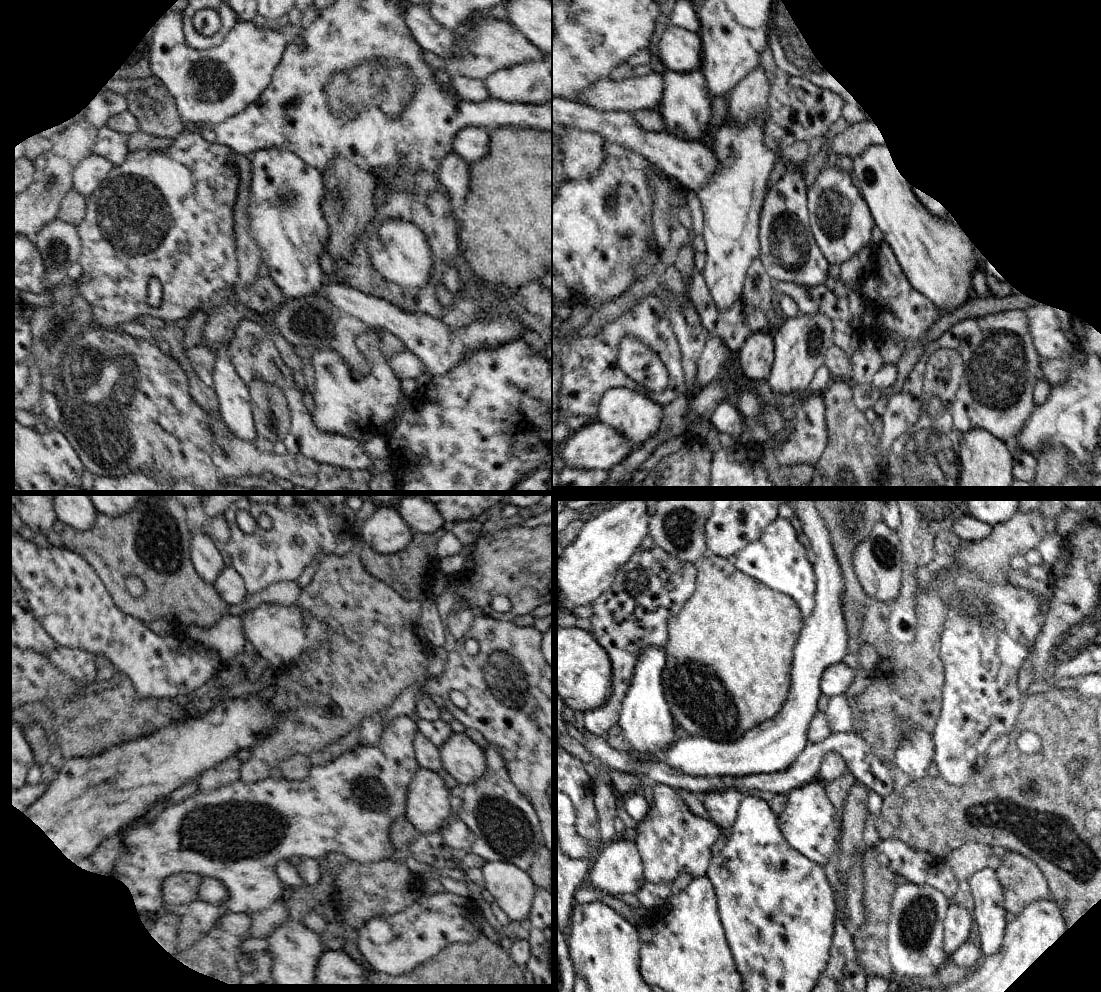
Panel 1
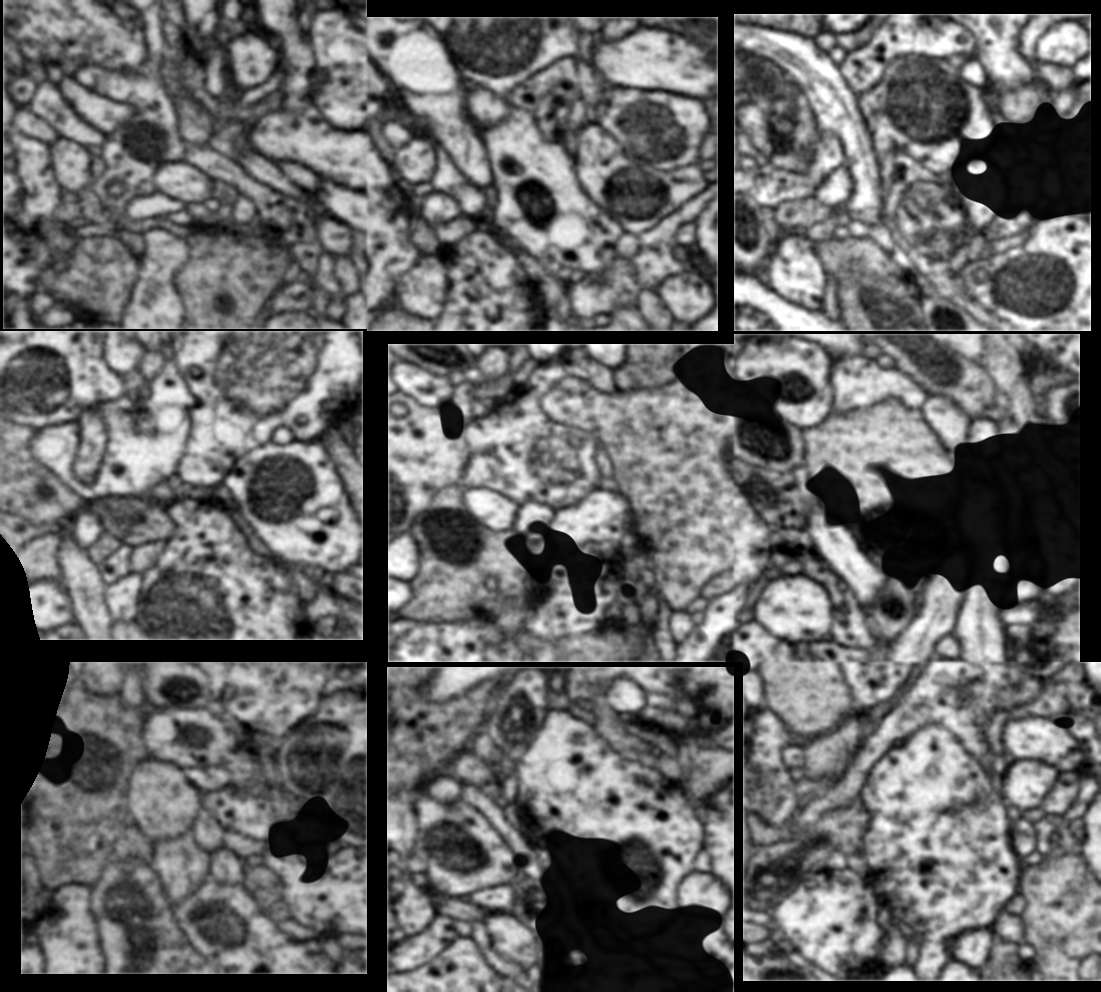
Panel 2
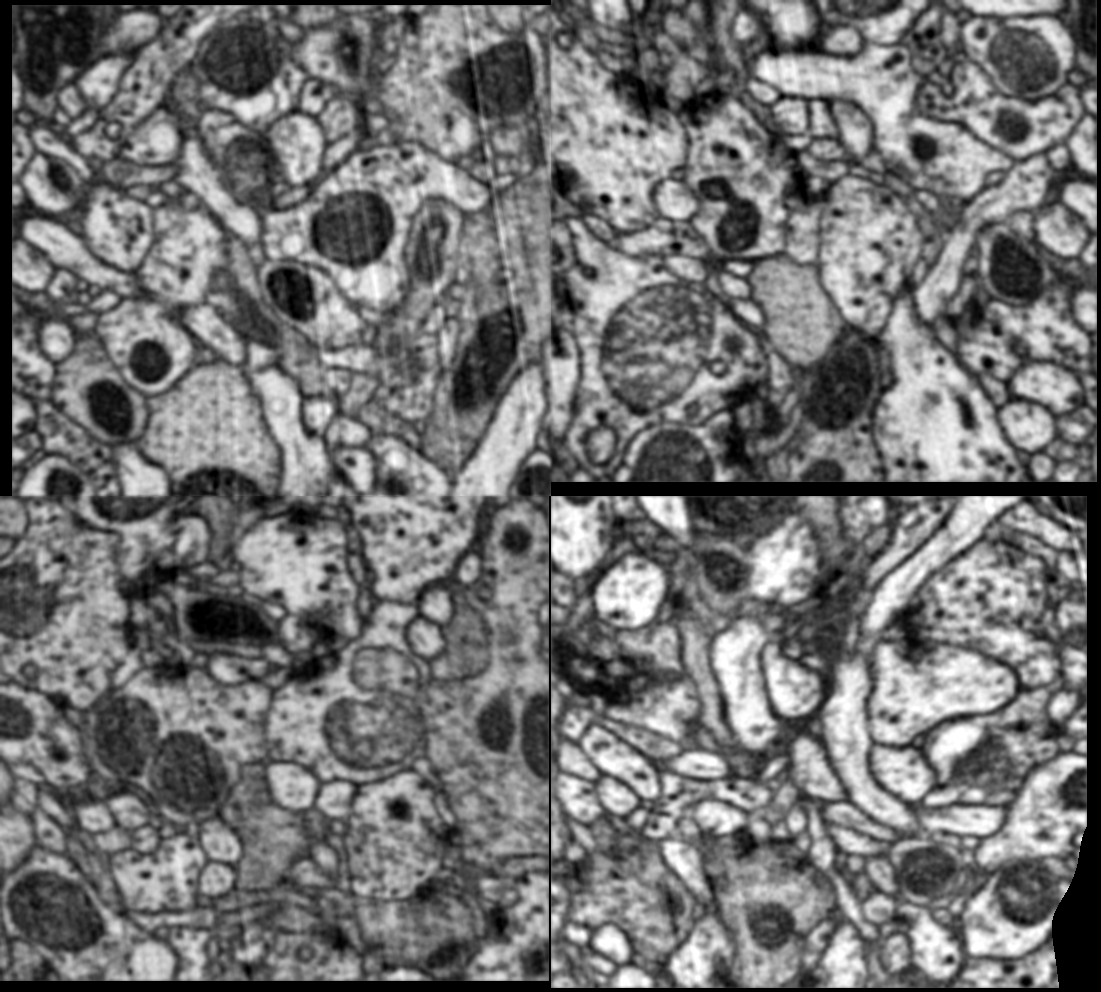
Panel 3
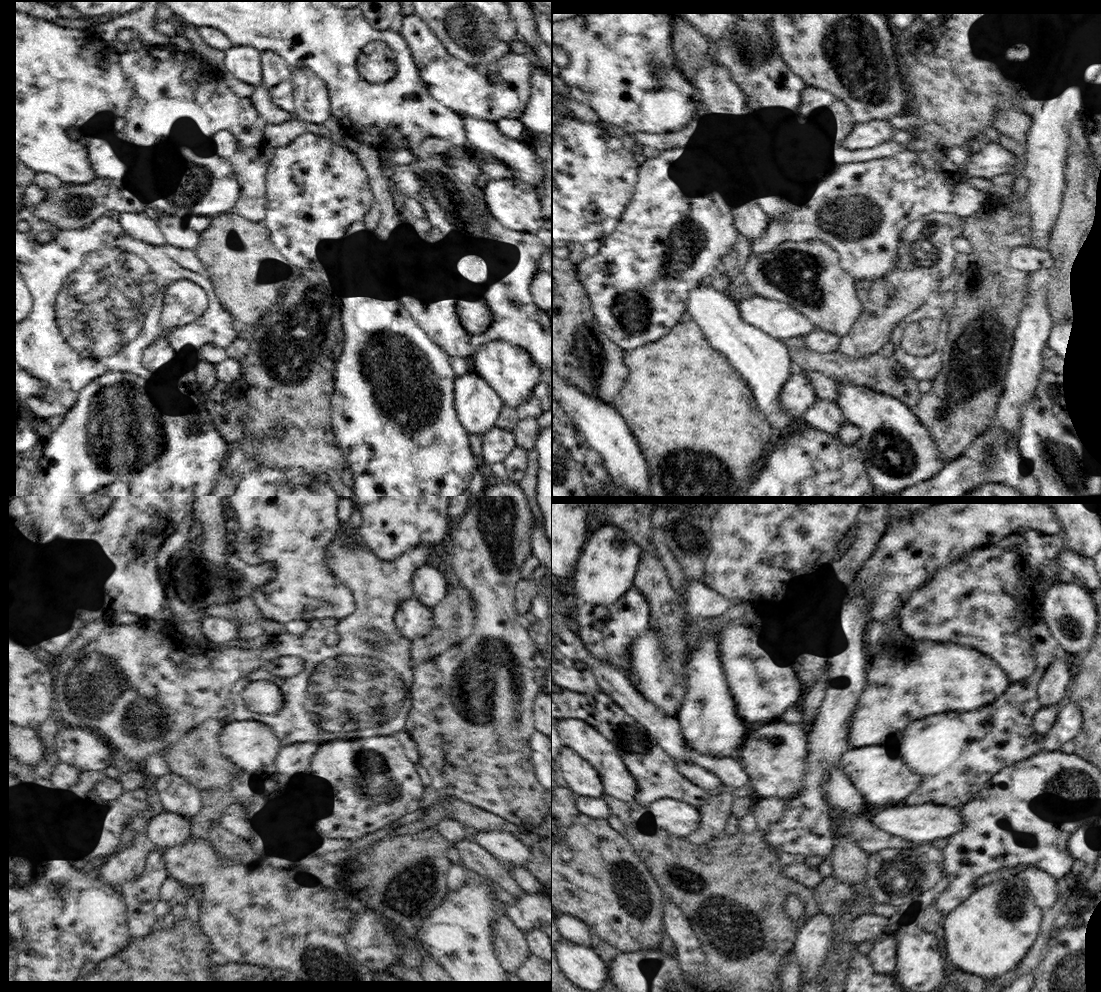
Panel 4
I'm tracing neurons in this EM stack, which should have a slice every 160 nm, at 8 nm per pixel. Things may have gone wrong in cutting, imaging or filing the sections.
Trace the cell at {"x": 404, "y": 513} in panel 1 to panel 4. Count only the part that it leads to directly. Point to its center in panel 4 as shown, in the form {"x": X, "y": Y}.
{"x": 429, "y": 586}

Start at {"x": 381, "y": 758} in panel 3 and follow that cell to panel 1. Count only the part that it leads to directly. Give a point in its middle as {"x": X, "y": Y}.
{"x": 283, "y": 553}

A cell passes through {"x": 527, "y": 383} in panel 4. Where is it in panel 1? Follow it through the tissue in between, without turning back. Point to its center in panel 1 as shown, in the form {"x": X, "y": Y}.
{"x": 640, "y": 420}

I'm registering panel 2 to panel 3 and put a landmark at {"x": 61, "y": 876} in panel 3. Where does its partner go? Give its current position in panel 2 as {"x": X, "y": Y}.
{"x": 231, "y": 885}

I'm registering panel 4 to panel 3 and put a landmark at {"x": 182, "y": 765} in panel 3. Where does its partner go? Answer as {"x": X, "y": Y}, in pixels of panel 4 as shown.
{"x": 144, "y": 721}

